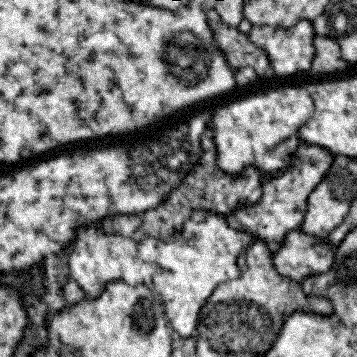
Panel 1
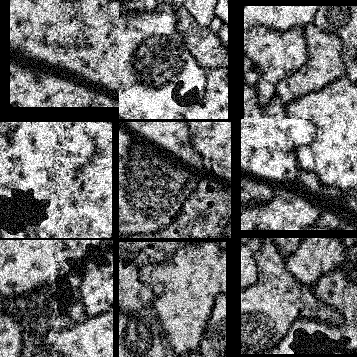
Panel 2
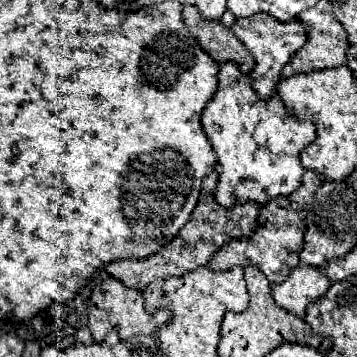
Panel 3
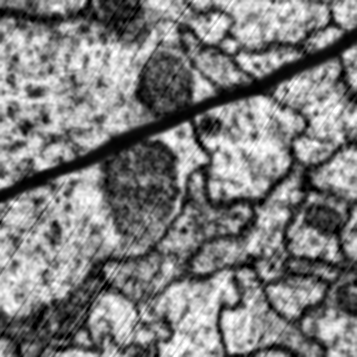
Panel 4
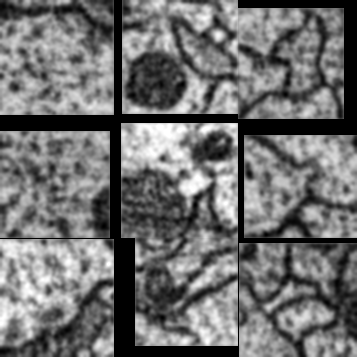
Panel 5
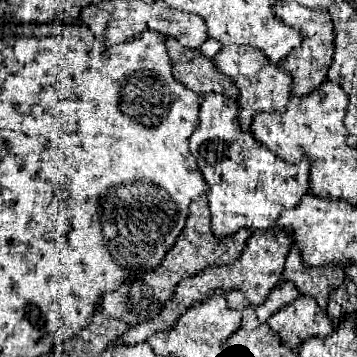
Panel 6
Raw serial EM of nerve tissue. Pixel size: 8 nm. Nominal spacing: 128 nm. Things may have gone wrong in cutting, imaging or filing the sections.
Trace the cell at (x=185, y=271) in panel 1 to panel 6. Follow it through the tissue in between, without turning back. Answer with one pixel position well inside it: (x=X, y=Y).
(x=199, y=337)

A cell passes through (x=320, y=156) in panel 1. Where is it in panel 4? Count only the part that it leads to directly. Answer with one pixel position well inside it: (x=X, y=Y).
(x=265, y=247)

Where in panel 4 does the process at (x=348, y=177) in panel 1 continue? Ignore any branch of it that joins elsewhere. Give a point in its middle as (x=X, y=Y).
(x=315, y=234)

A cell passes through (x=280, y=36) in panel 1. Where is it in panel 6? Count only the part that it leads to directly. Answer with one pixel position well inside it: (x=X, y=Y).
(x=263, y=88)

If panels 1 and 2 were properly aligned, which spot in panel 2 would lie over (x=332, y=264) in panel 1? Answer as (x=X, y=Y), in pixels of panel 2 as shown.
(x=348, y=255)

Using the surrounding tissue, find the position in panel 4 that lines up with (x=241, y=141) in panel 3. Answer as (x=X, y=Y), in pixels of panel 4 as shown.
(x=234, y=128)

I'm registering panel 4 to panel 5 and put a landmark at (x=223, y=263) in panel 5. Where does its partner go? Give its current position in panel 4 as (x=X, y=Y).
(x=203, y=265)

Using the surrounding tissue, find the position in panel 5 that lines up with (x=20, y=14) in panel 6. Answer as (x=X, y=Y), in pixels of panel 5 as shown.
(x=15, y=9)

